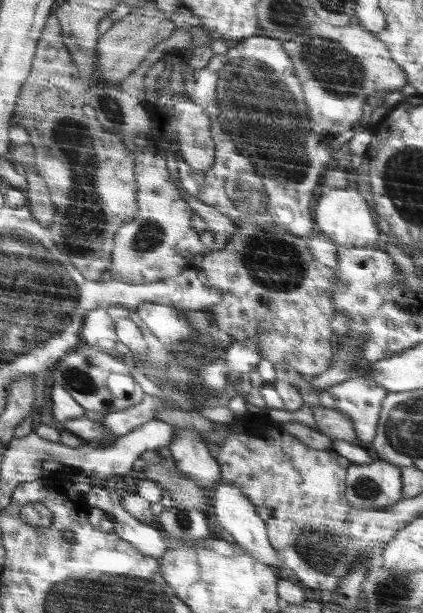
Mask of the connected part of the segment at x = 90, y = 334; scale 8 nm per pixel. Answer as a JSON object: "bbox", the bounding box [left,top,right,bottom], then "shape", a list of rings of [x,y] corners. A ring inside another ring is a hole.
{"bbox":[82,309,116,352],"shape":[[[96,309],[94,315],[90,315],[90,319],[86,319],[86,331],[82,331],[82,341],[88,343],[88,345],[98,345],[102,347],[104,352],[114,352],[106,351],[106,349],[112,349],[116,346],[116,323],[106,313],[106,309]]]}

